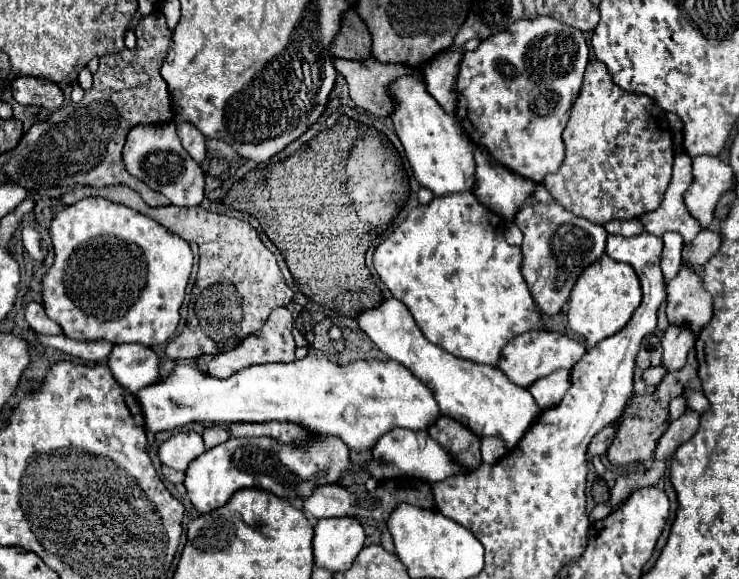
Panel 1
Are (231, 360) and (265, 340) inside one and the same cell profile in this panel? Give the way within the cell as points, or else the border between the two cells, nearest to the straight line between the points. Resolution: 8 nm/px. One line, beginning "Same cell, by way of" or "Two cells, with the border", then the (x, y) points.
Same cell, by way of (248, 349)

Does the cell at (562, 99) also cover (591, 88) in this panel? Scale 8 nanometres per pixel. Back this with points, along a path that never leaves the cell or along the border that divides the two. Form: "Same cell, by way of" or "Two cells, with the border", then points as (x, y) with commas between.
Two cells, with the border (546, 177), (549, 174), (557, 173), (564, 160), (565, 145), (562, 133), (570, 120), (572, 107), (579, 97), (585, 70), (590, 62)

